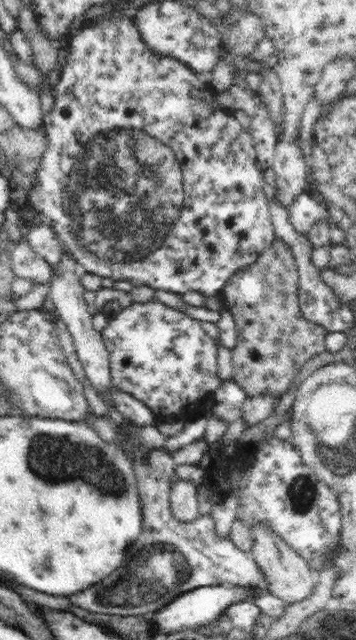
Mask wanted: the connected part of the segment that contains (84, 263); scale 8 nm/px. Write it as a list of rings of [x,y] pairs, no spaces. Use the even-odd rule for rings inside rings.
[[[100,17],[78,28],[69,44],[67,63],[62,68],[59,81],[52,88],[54,90],[53,110],[44,116],[43,124],[47,133],[47,150],[38,169],[32,175],[35,188],[33,192],[28,193],[28,202],[38,217],[52,225],[61,246],[76,260],[75,265],[79,273],[93,273],[100,277],[112,278],[114,281],[129,280],[132,285],[150,286],[154,290],[179,294],[197,290],[207,297],[220,296],[228,280],[237,271],[252,265],[256,258],[276,240],[268,207],[267,186],[263,181],[263,170],[256,163],[257,153],[250,131],[243,129],[232,112],[224,110],[215,102],[215,94],[211,92],[206,77],[197,75],[189,67],[170,56],[157,55],[147,48],[133,18]],[[149,174],[153,174],[153,178],[159,180],[154,183],[149,179],[151,178]]]

